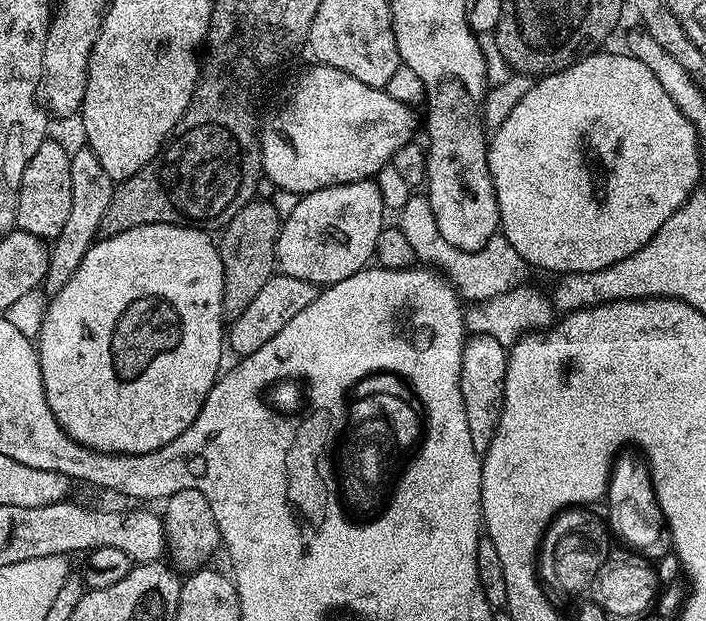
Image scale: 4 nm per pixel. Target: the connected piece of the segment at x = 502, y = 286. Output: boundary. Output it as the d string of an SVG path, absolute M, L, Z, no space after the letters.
M422 194L412 196L414 197L405 204L402 210L402 216L398 220L399 227L409 239L417 259L444 273L453 287L460 291L463 299L470 302L484 301L506 293L525 281L524 276L528 271L528 265L504 235L491 236L486 246L479 248L477 252L458 250L442 237L442 232L438 230L438 224L434 221L433 210L430 209L427 197Z

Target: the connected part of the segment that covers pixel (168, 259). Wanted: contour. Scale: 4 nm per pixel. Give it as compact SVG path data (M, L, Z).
M183 223L178 224L147 224L146 226L138 226L134 230L126 230L122 234L114 234L97 239L92 245L91 250L82 258L82 262L78 266L78 270L74 270L74 274L70 278L70 282L66 282L66 286L62 286L62 290L58 290L47 301L44 310L44 321L42 322L42 330L38 337L38 351L40 354L40 369L42 370L42 382L44 383L44 393L46 394L46 402L50 406L50 410L54 414L54 418L62 426L62 430L72 440L77 440L82 446L94 448L97 452L111 452L113 454L121 452L122 454L134 454L141 456L147 452L153 452L159 448L165 448L170 442L174 442L182 435L190 425L196 420L197 414L202 410L202 406L206 402L206 398L210 394L210 390L216 385L218 377L221 375L220 355L226 352L226 313L224 311L224 271L222 270L222 258L220 250L215 239L211 240L204 232L199 232L199 227L185 226Z

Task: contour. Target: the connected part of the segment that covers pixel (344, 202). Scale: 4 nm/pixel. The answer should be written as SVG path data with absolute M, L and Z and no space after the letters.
M371 179L355 180L349 184L335 184L305 192L292 208L292 213L283 217L280 237L276 240L276 259L281 273L304 279L317 286L337 284L350 278L357 270L356 252L371 253L378 242L378 234L386 227L384 220L384 196Z

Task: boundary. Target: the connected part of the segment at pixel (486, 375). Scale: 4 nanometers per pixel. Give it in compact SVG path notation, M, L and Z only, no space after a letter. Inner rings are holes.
M473 334L465 339L462 370L460 371L460 393L462 394L462 402L466 406L466 422L470 425L470 442L474 442L474 450L481 454L487 452L500 421L504 405L504 375L507 365L508 352L505 345L500 344L497 339Z

